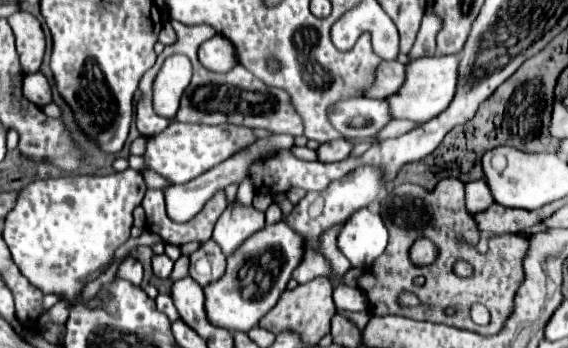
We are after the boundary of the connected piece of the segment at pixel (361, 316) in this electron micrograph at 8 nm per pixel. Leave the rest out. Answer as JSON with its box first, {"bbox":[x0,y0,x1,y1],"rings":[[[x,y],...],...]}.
{"bbox":[338,310,370,332],"rings":[[[338,310],[338,314],[346,316],[352,324],[356,324],[360,332],[364,332],[364,328],[366,328],[366,324],[370,320],[370,314],[366,314],[366,312],[346,312],[346,310]]]}

